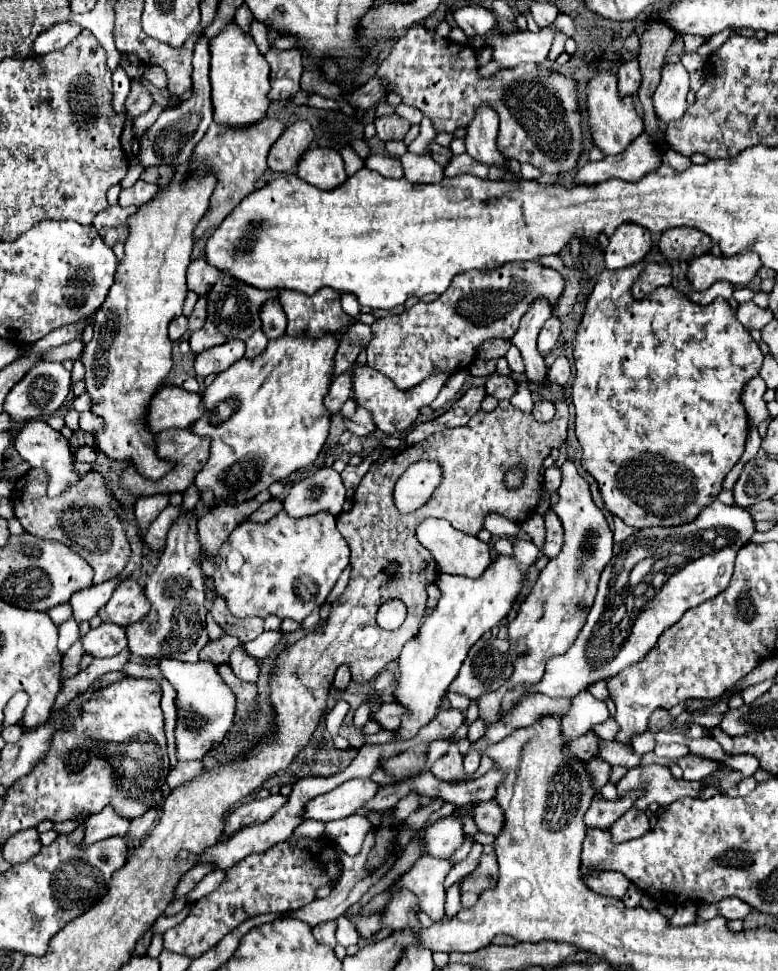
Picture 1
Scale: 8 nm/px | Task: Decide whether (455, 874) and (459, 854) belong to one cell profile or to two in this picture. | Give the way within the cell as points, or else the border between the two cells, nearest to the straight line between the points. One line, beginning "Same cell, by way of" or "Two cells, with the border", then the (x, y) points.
Two cells, with the border (454, 864), (457, 864), (460, 861), (464, 860), (476, 843)

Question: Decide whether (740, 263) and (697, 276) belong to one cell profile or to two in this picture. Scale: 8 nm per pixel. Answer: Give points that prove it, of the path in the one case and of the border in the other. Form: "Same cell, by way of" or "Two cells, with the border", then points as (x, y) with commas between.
Same cell, by way of (719, 273)

